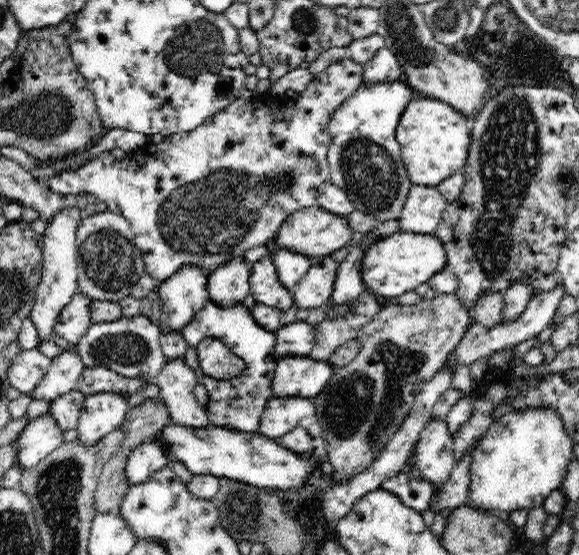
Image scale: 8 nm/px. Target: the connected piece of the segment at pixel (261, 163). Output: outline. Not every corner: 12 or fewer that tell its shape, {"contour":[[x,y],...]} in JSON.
{"contour":[[345,59],[38,179],[120,214],[159,283],[316,207]]}

